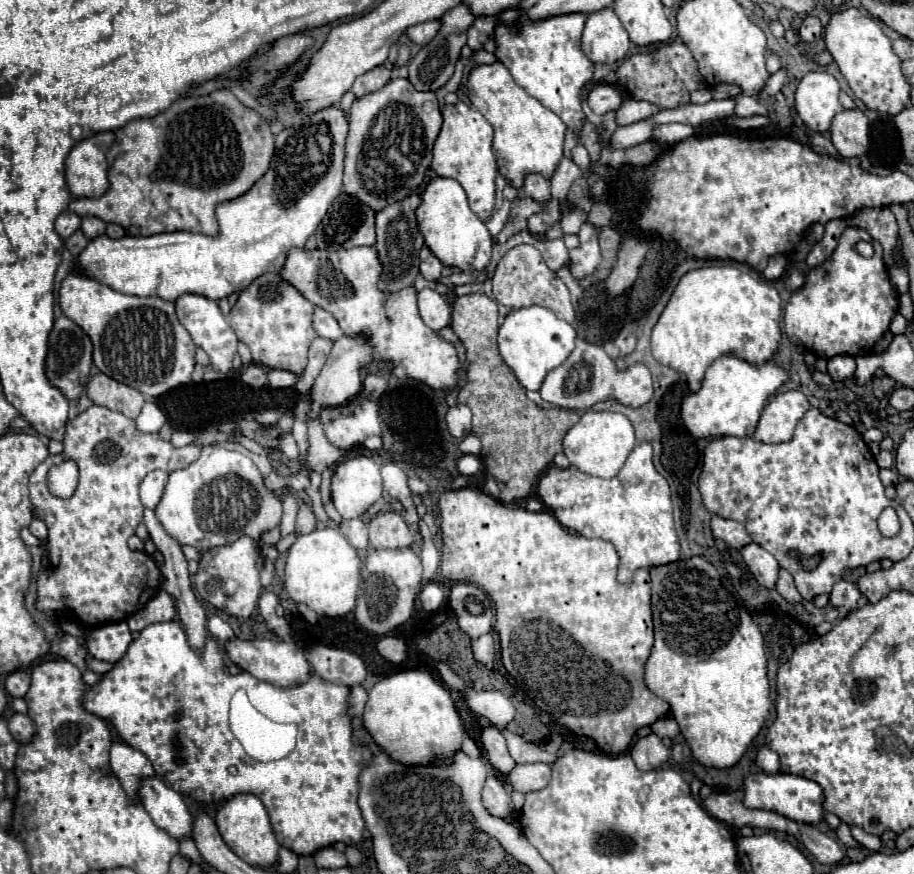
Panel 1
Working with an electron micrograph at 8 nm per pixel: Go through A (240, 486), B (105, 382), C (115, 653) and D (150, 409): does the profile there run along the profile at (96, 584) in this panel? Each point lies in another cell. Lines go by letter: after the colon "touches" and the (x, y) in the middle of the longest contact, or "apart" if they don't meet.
A: touches (189, 464)
B: touches (114, 410)
C: touches (105, 623)
D: touches (142, 429)

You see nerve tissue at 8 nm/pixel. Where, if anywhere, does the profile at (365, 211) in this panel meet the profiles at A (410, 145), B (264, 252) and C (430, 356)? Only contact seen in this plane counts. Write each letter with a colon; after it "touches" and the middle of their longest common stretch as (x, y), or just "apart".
A: touches (360, 200)
B: touches (326, 212)
C: touches (345, 248)

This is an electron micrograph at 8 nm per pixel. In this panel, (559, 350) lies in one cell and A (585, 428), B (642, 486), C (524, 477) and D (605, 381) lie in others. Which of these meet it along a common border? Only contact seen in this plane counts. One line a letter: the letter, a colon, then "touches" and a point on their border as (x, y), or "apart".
A: apart
B: apart
C: touches (508, 365)
D: touches (560, 365)

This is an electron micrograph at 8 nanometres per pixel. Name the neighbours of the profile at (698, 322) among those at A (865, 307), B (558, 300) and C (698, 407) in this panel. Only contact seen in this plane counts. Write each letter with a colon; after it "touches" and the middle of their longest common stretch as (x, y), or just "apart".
A: touches (781, 318)
B: apart
C: touches (721, 356)

